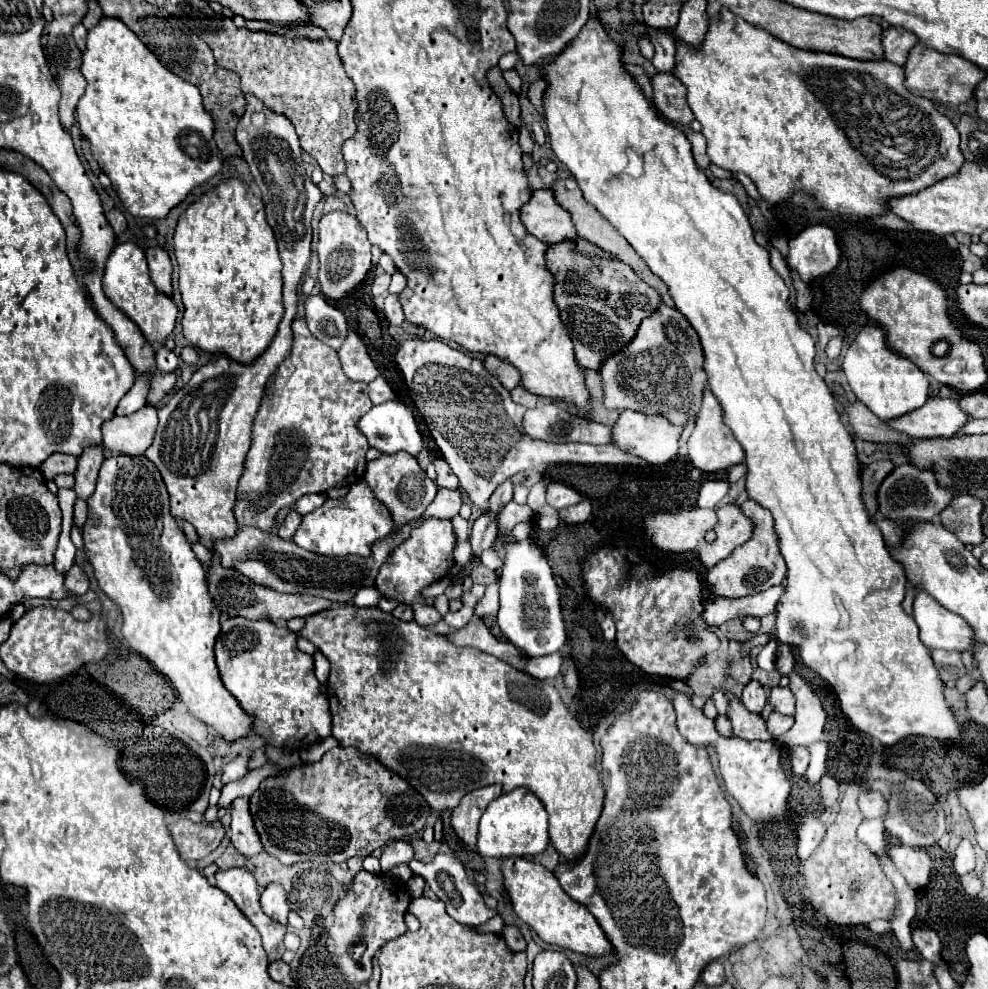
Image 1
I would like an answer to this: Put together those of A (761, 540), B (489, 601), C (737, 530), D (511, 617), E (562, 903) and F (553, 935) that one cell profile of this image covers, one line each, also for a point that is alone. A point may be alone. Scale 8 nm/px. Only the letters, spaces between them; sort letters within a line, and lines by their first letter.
A
B
C
D
E F

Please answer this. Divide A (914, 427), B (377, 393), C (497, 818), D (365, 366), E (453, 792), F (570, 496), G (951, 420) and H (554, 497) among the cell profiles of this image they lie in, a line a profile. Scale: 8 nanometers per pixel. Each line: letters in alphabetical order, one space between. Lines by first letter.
A G
B
C
D
E
F H

